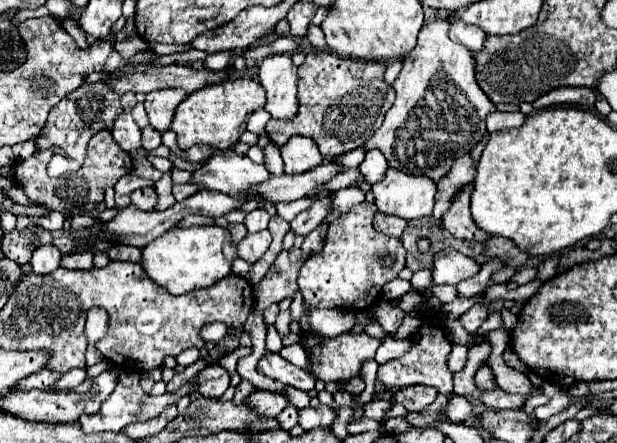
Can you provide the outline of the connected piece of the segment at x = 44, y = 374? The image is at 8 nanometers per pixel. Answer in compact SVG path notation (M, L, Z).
M41 370L41 372L37 372L35 376L31 376L31 378L25 378L25 380L21 380L19 384L17 384L17 388L21 388L21 390L31 390L31 388L45 388L45 384L55 384L57 382L57 378L59 378L61 374L57 374L57 372L53 372L53 370Z

